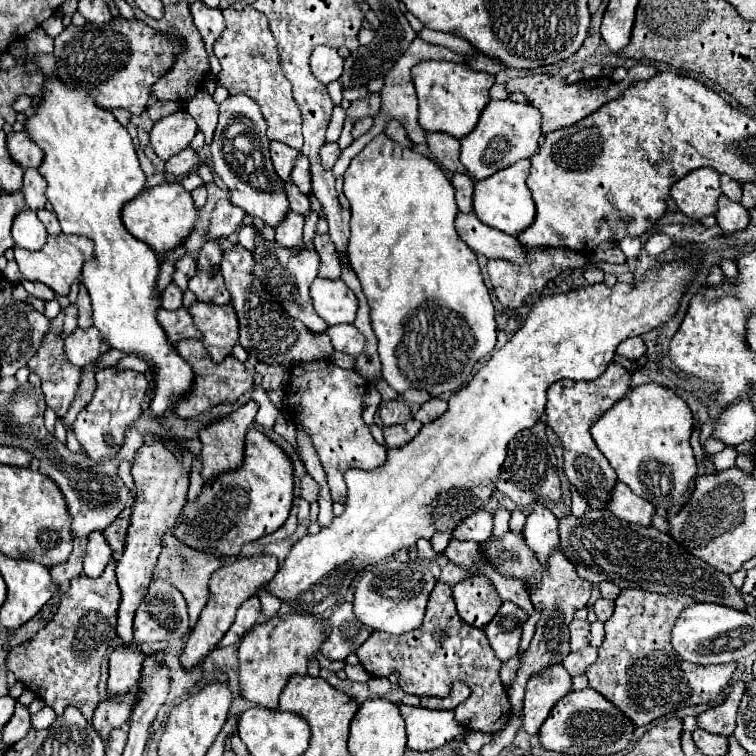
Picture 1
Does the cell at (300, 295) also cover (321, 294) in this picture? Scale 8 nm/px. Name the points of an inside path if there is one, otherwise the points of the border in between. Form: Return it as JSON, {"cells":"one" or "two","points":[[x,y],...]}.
{"cells":"two","points":[[317,277],[314,280],[314,283],[311,285],[310,296],[316,314],[318,314],[318,316],[321,316],[326,321],[327,326]]}

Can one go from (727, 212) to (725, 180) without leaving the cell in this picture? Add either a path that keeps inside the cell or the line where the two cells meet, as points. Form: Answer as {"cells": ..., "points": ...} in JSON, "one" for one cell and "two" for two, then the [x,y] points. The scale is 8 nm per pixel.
{"cells":"two","points":[[723,193],[730,200],[740,203]]}

